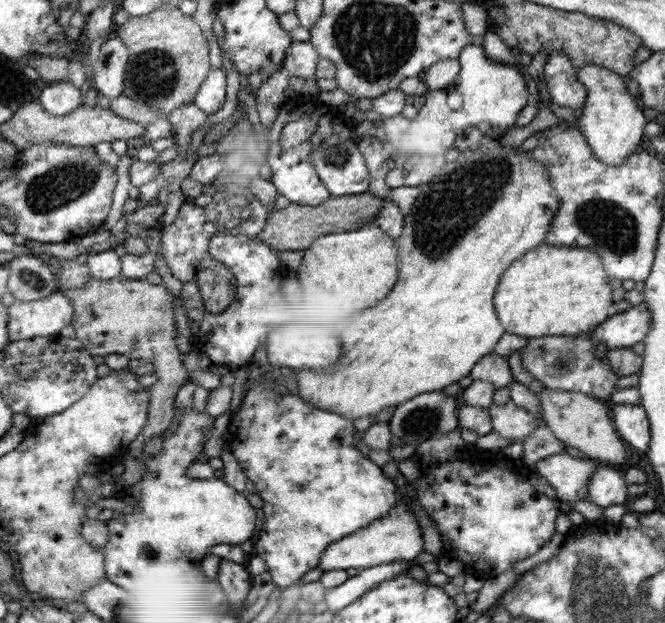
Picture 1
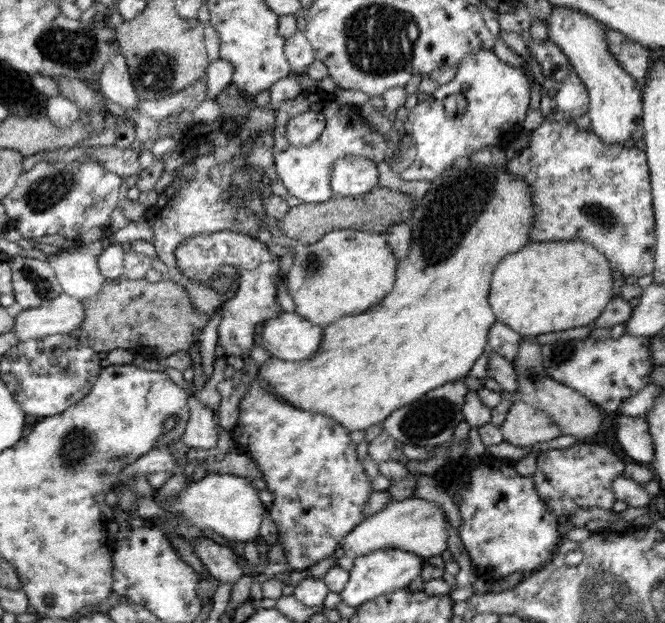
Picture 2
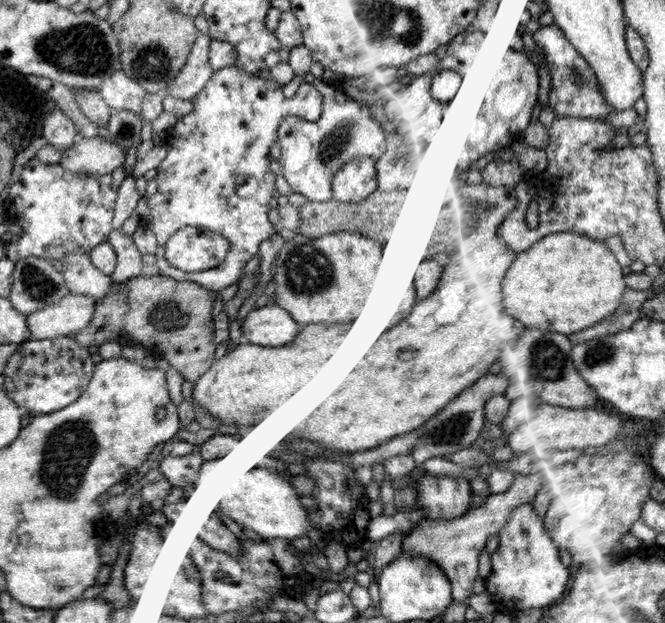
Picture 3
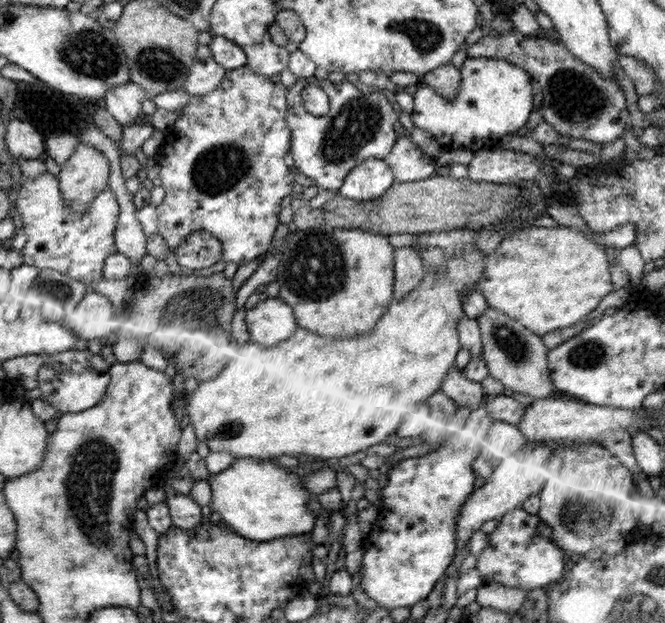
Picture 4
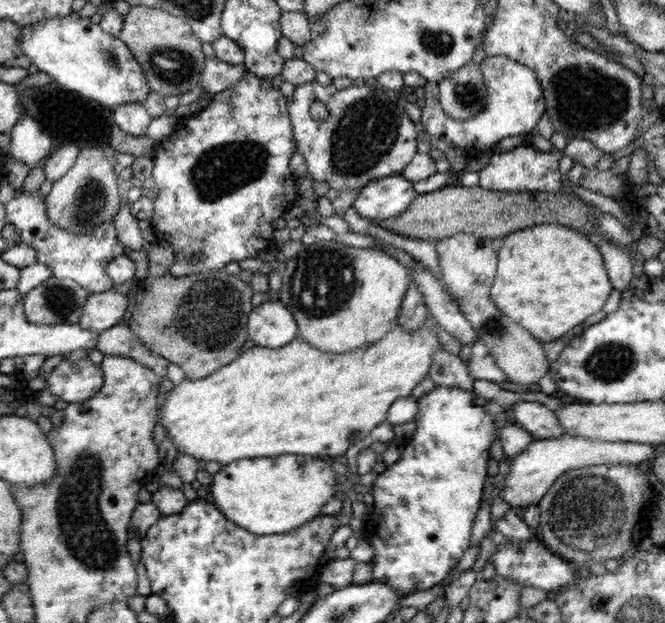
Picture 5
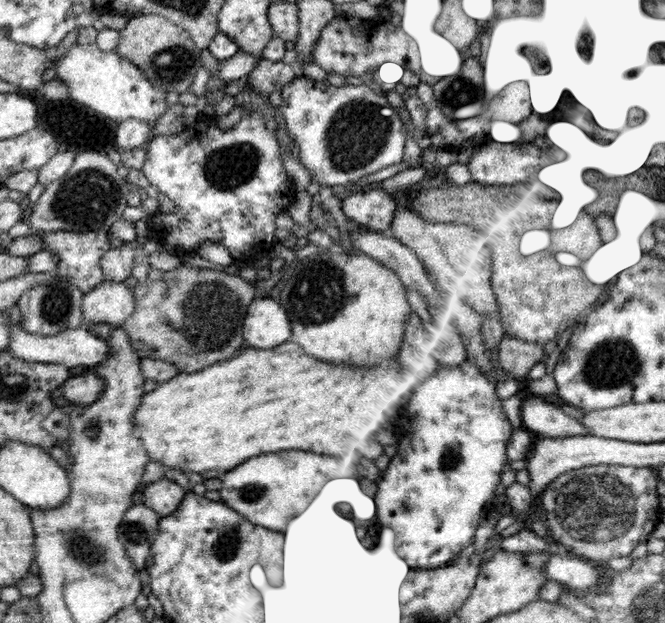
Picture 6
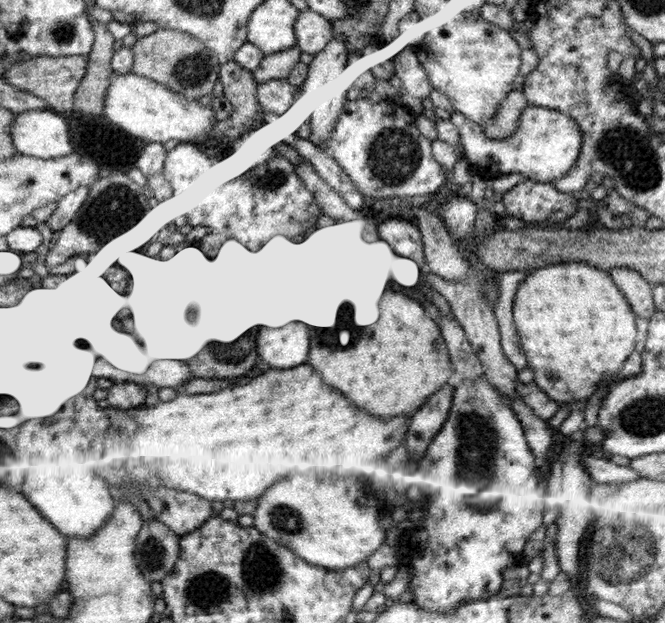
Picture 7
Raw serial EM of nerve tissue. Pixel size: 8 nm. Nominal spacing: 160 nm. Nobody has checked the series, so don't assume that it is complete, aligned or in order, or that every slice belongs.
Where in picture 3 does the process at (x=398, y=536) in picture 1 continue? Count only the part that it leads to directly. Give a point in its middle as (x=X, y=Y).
(x=456, y=548)

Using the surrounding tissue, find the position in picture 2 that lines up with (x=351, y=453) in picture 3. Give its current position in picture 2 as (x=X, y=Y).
(x=336, y=445)

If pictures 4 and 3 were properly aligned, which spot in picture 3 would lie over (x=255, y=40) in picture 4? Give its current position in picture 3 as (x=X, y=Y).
(x=251, y=34)

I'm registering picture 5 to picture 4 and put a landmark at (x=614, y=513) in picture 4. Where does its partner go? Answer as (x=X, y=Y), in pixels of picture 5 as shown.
(x=612, y=516)

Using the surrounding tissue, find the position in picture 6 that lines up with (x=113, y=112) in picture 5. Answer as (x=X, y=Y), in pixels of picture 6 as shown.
(x=110, y=119)

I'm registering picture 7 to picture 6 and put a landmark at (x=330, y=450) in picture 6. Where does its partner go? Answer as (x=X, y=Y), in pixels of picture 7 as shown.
(x=356, y=479)

